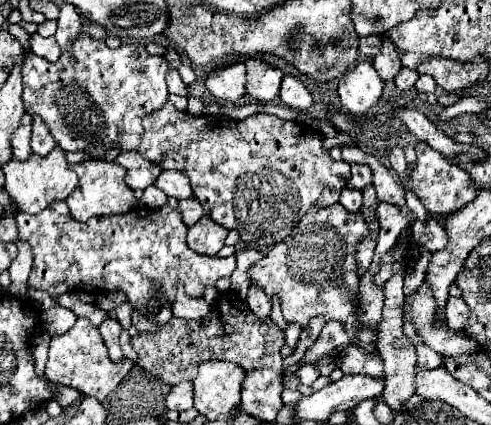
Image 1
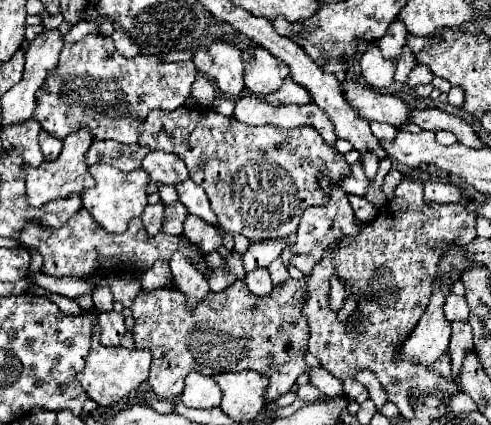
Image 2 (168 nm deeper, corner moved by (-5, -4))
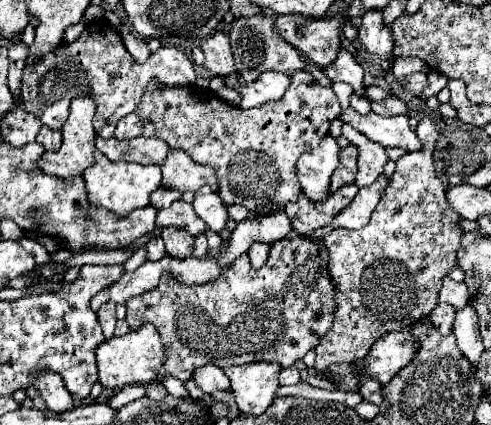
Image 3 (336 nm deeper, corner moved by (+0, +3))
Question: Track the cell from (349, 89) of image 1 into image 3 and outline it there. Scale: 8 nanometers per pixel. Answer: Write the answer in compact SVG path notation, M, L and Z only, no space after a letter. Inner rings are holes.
M369 11L363 17L363 23L359 27L359 39L361 49L381 55L383 59L391 59L393 55L393 33L389 27L383 25L383 13L381 11Z

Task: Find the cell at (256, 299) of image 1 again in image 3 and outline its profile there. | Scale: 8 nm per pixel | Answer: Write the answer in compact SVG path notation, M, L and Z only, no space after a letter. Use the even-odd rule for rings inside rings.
M253 241L253 245L249 247L249 259L251 259L251 265L255 269L259 269L263 263L265 263L265 257L269 255L269 245L265 245L263 241Z

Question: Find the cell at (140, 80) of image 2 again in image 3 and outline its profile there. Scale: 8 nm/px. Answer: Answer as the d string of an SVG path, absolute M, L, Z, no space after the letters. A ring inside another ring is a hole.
M89 23L87 29L81 33L81 37L73 43L61 43L57 49L53 49L53 53L47 53L45 57L41 57L41 61L37 61L37 65L29 65L29 69L23 71L23 79L21 79L21 103L23 109L27 113L33 113L37 119L41 119L43 125L47 125L49 129L61 129L63 123L67 121L69 115L69 103L73 97L83 95L83 93L93 93L93 99L97 103L97 113L95 113L95 133L101 137L113 137L115 125L121 117L129 115L141 101L143 91L147 89L147 85L157 79L165 85L193 85L195 83L195 71L193 71L193 63L189 61L189 57L175 49L175 47L161 47L157 49L143 65L135 63L133 57L125 51L121 37L107 25L107 23Z

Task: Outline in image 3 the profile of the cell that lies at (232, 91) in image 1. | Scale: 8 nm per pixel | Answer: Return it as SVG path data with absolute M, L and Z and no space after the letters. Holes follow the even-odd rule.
M217 31L209 35L203 43L201 49L205 53L205 67L211 71L211 75L221 75L227 77L231 71L235 71L233 63L233 53L229 45L229 35L223 31Z

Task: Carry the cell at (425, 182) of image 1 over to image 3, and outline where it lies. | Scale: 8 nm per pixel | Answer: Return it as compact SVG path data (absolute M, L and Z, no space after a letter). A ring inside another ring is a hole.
M355 93L349 97L349 103L351 103L351 107L353 107L357 113L361 113L361 115L367 115L367 113L371 111L369 101L367 101L365 97L357 97Z

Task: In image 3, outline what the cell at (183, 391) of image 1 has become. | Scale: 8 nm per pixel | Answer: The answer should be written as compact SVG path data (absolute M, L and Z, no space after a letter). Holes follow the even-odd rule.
M205 365L195 369L193 379L197 381L197 385L205 391L205 393L213 393L213 391L227 391L229 389L229 377L225 377L223 369L217 365Z

